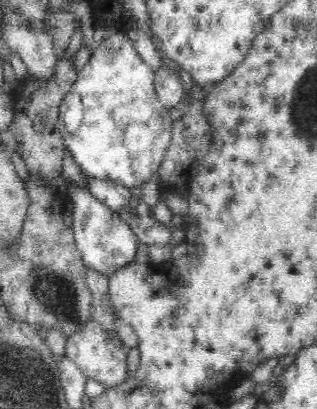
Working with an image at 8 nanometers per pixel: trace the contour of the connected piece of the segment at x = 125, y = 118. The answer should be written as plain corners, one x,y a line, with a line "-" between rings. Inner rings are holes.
114,34
92,51
89,61
77,72
70,92
60,102
57,131
63,137
67,152
88,176
114,182
129,189
148,182
158,168
173,134
173,121
168,108
161,103
154,88
154,71
134,49
134,43
125,34

